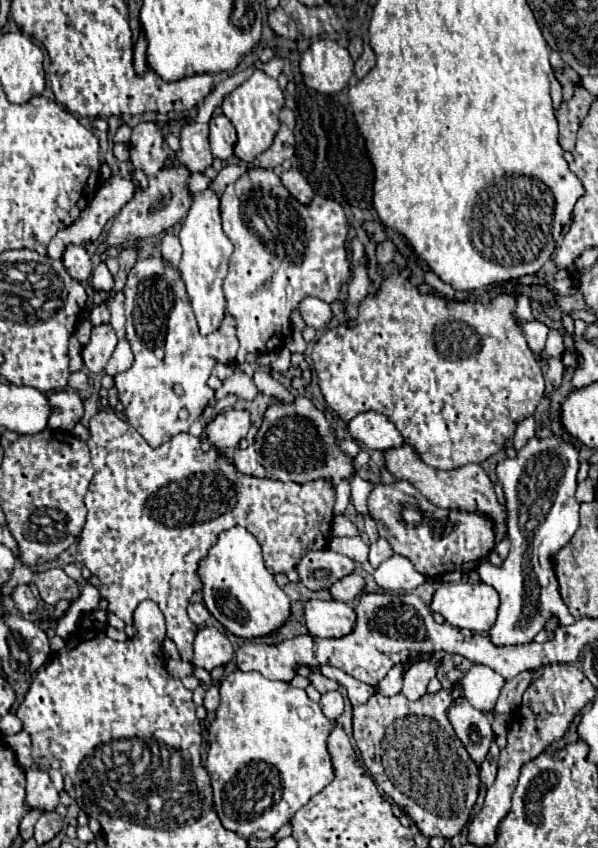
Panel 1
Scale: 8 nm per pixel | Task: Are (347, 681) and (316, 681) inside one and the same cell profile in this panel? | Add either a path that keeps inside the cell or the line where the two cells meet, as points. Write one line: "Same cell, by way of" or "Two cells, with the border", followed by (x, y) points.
Two cells, with the border (319, 669), (325, 677), (337, 681), (337, 683), (339, 683), (340, 685)

